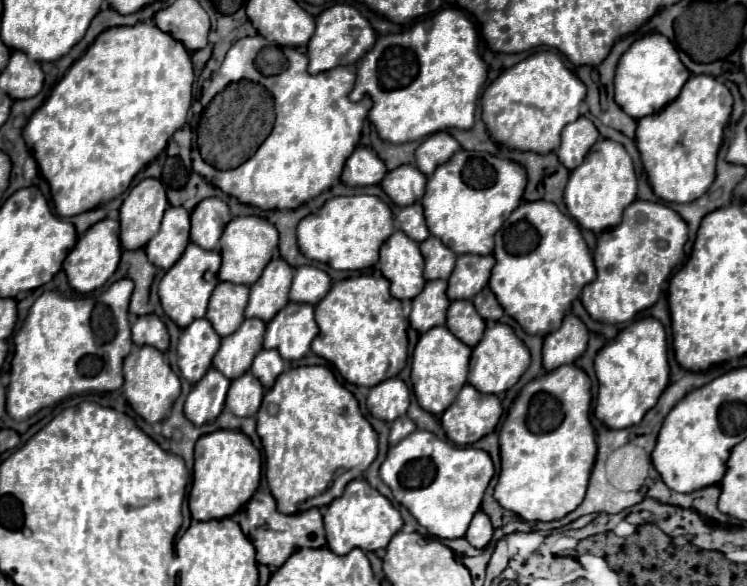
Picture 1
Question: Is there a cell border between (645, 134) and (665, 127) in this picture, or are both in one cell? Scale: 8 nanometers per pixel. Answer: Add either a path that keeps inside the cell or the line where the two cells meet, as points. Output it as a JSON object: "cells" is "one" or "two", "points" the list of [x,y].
{"cells":"one","points":[[655,129]]}

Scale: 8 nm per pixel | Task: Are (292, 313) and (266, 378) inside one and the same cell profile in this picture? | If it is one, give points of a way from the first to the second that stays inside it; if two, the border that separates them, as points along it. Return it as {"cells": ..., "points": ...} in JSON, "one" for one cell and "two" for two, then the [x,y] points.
{"cells":"two","points":[[263,348],[275,349],[283,357],[283,360],[285,360],[287,363]]}

